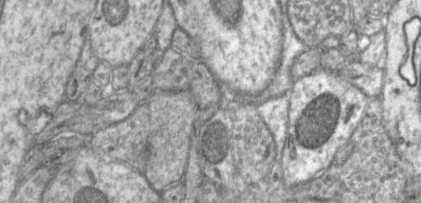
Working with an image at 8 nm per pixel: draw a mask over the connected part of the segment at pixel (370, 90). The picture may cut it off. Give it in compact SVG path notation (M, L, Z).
M357 59L336 71L343 79L360 89L367 97L379 97L383 85L383 72L375 65L363 64Z

